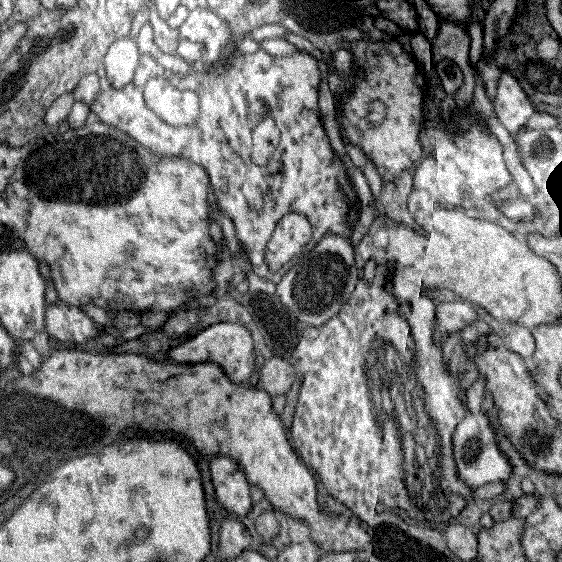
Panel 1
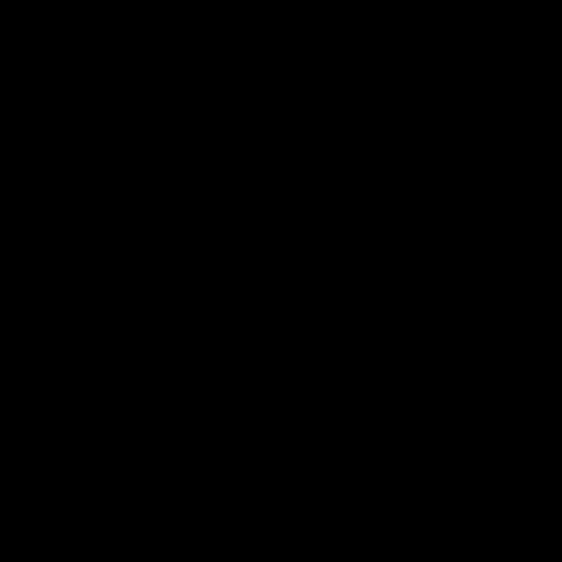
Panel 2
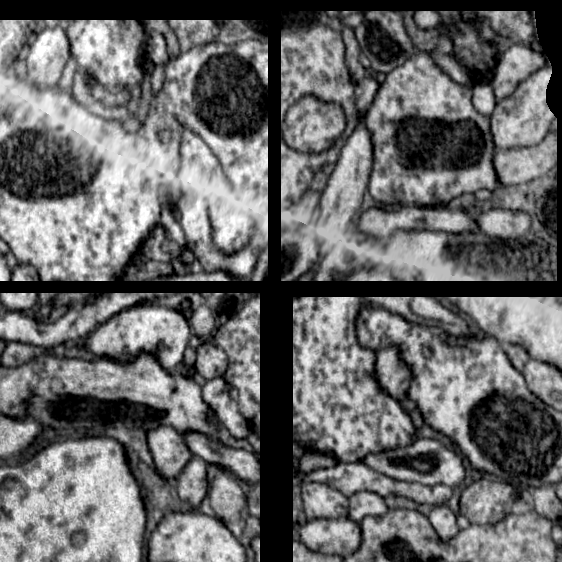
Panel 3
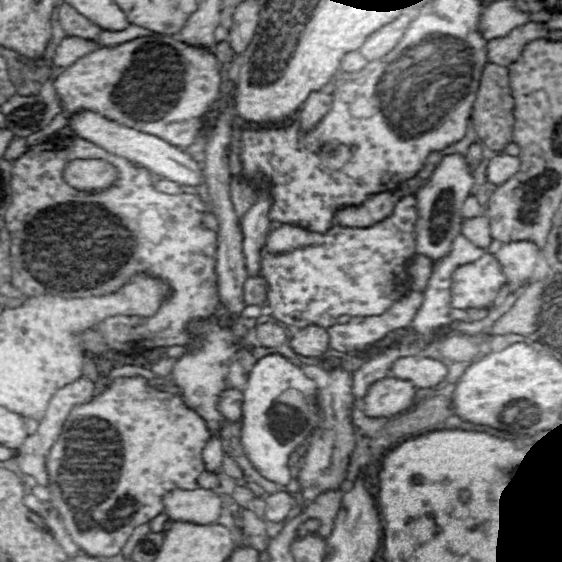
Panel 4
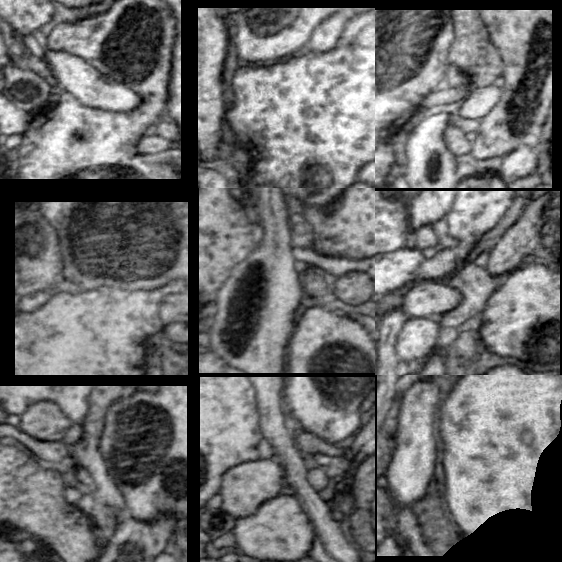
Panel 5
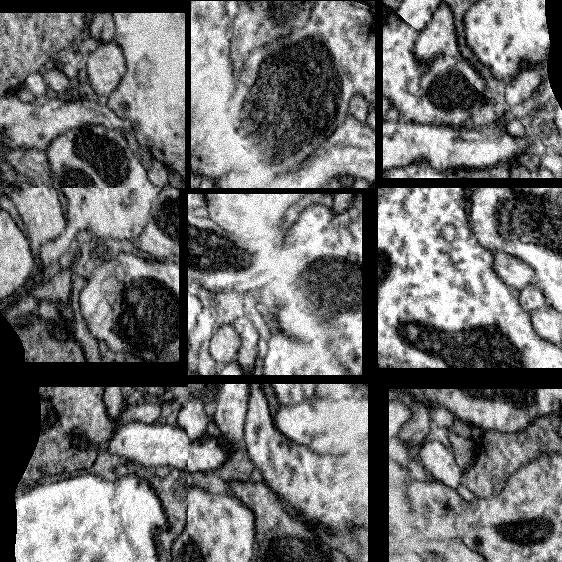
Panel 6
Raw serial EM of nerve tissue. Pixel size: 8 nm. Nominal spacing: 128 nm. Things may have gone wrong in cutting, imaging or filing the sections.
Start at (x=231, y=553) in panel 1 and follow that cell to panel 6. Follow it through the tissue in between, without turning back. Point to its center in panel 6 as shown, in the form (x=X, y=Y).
(x=230, y=413)

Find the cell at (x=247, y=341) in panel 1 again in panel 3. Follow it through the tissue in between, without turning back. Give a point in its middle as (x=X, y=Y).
(x=143, y=329)

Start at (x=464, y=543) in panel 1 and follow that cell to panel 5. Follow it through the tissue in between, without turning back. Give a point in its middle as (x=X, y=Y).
(x=482, y=98)

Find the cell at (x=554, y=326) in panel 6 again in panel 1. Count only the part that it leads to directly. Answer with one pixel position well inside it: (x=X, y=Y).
(x=552, y=339)

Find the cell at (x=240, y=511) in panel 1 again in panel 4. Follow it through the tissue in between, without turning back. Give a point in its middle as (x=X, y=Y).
(x=394, y=395)

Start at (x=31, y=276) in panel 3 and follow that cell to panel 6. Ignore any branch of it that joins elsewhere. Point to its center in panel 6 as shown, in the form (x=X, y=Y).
(x=42, y=207)

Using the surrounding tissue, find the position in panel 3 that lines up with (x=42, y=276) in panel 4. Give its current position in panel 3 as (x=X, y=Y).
(x=201, y=82)

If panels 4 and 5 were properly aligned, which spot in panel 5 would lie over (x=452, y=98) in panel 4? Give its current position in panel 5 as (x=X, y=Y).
(x=436, y=34)

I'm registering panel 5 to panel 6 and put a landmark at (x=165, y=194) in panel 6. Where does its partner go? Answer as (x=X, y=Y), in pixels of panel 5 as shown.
(x=211, y=349)

